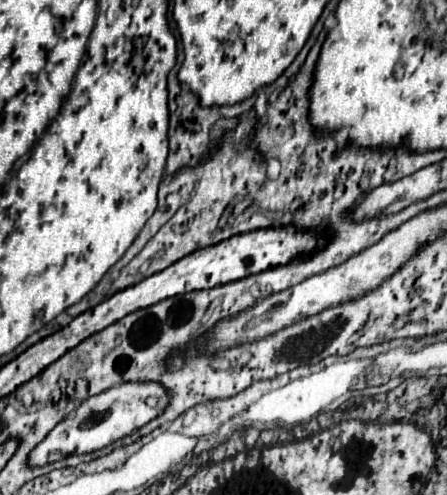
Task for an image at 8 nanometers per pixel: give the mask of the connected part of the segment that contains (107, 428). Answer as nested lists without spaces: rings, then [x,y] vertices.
[[[133,381],[133,383],[119,383],[99,395],[87,397],[71,415],[61,419],[49,435],[33,447],[29,453],[29,467],[43,467],[47,463],[61,461],[69,455],[83,455],[83,453],[93,453],[101,451],[107,445],[113,445],[115,441],[129,437],[131,433],[139,431],[143,425],[159,417],[167,405],[169,405],[169,391],[157,383],[157,381]]]

